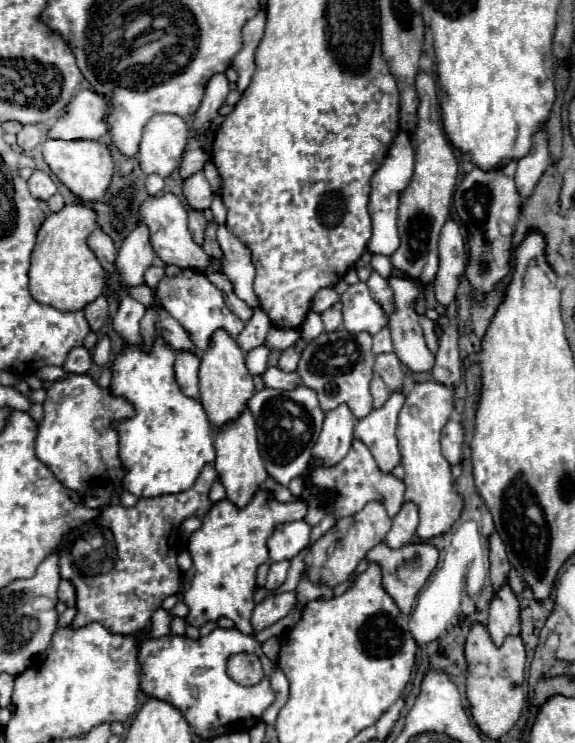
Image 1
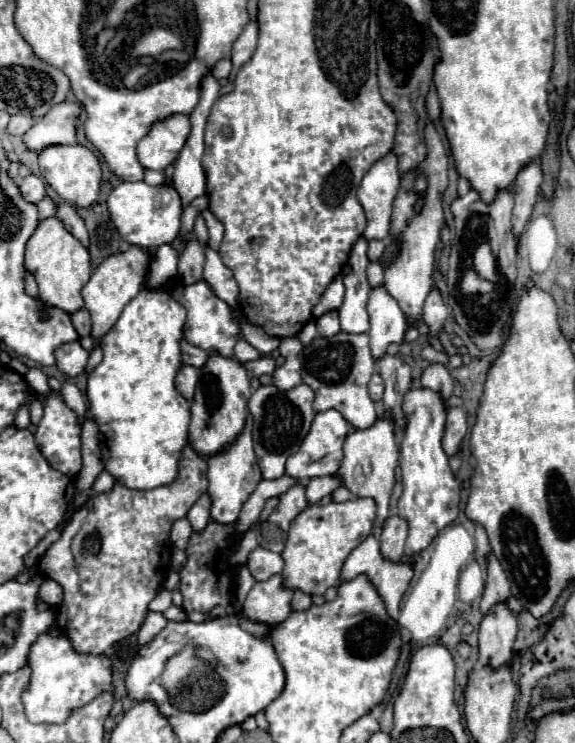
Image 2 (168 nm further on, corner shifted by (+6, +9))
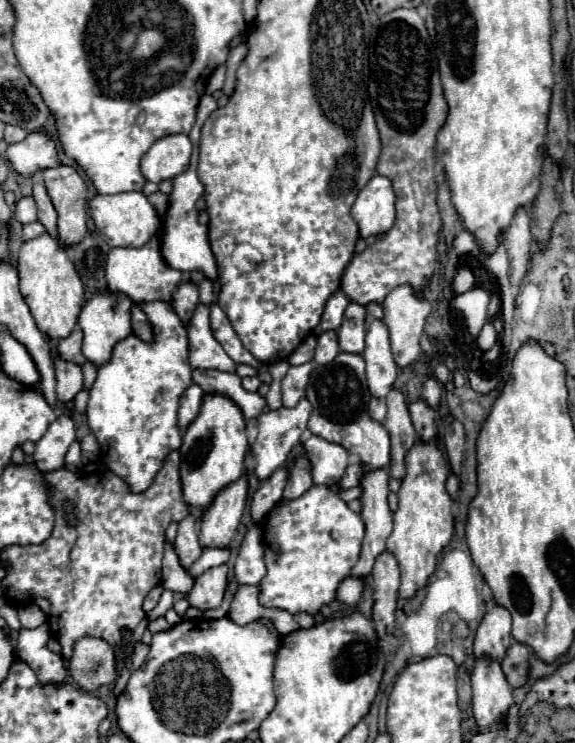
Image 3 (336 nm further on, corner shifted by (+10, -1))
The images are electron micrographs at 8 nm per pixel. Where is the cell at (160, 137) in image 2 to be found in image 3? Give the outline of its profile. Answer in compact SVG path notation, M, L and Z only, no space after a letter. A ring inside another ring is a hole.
M167 135L167 137L155 141L153 147L143 155L141 171L143 171L143 177L147 181L161 183L163 179L173 179L181 171L185 171L189 167L189 159L191 159L191 141L189 141L189 137L187 135Z

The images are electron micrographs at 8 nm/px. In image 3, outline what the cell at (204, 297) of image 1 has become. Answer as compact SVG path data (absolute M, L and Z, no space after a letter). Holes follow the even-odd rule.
M199 303L191 323L187 325L189 335L189 363L191 369L215 369L235 373L233 359L215 341L209 327L209 309Z

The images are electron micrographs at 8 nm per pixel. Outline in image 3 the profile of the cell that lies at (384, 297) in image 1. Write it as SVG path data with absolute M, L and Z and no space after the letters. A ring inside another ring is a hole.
M373 319L369 323L363 359L367 365L365 373L367 373L367 383L369 383L371 395L377 399L385 399L395 383L397 365L391 355L389 331L387 331L385 323L379 319Z

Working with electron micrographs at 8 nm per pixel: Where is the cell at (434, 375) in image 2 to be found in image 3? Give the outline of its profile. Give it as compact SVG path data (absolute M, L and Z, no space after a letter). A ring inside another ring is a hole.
M415 401L409 403L409 415L419 439L425 443L433 441L437 433L437 411L433 411L425 401Z

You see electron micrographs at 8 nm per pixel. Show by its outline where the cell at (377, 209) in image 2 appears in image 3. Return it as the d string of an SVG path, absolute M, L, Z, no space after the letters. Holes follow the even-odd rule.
M375 175L357 195L351 215L355 219L355 223L359 225L359 235L363 239L367 239L369 235L379 235L379 233L387 233L395 221L395 193L391 187L391 181L387 177Z

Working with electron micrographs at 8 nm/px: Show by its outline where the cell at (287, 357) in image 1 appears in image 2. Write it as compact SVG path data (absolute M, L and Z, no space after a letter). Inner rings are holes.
M261 355L259 359L245 363L245 367L247 367L249 371L253 371L257 377L261 377L261 375L271 375L271 373L275 371L275 359L273 359L273 357L267 357L267 355Z

